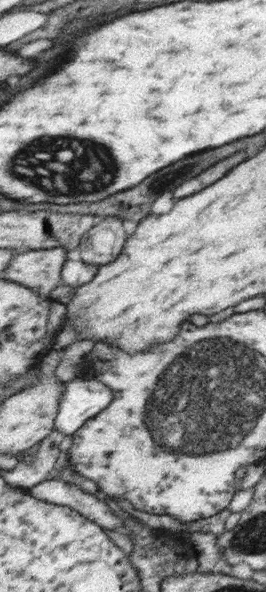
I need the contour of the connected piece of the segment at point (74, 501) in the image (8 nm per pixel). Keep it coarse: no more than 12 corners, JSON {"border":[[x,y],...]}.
{"border":[[45,480],[30,495],[66,505],[122,533],[129,529],[95,495],[64,482]]}

